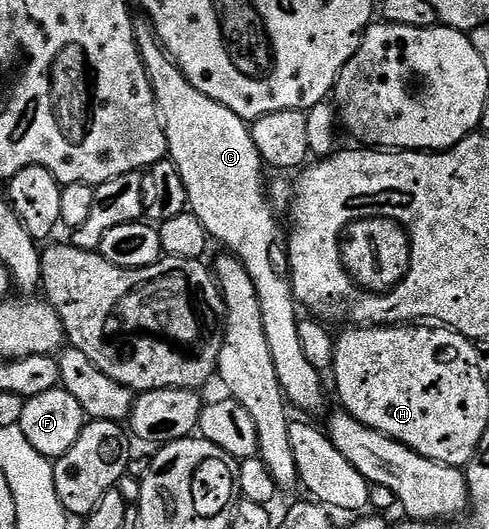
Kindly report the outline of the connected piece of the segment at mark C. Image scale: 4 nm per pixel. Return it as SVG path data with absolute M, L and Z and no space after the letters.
M148 19L133 20L133 36L141 54L147 77L165 122L168 158L183 177L183 189L187 193L188 210L203 225L210 240L219 242L236 256L251 273L255 281L255 293L259 297L259 309L263 313L263 333L267 333L267 345L271 348L271 361L275 361L275 373L279 373L279 385L286 400L301 411L321 411L325 407L325 383L322 372L307 361L303 345L299 341L301 319L299 304L293 296L293 284L284 274L277 272L273 264L273 246L277 243L277 219L273 207L265 196L265 175L261 154L255 149L250 124L239 118L227 105L211 101L173 62Z

